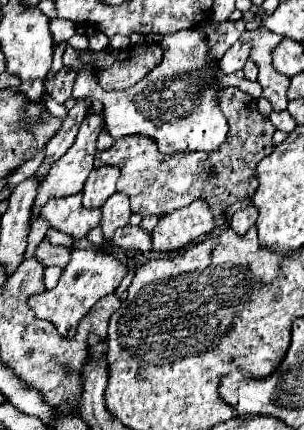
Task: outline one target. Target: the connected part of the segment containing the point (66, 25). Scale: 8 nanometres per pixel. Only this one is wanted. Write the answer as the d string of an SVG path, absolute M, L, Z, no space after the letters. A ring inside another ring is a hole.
M56 18L56 20L50 22L50 30L52 30L52 36L54 36L54 44L58 44L58 42L68 40L76 34L76 24Z

